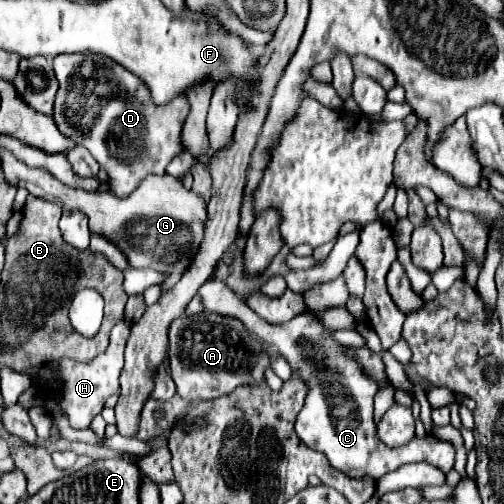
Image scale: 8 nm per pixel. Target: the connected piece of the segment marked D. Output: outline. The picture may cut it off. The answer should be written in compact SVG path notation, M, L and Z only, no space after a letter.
M60 54L52 68L58 78L54 122L66 138L82 144L108 172L114 194L128 196L148 174L164 174L170 160L184 152L180 130L188 116L186 96L168 106L152 106L148 88L134 74L102 56Z

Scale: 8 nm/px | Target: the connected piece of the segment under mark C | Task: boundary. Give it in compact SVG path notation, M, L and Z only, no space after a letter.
M208 280L198 294L204 298L206 310L224 312L226 316L244 320L244 326L262 342L272 344L278 352L288 352L288 362L300 370L300 376L310 388L304 406L296 416L294 432L308 448L322 452L332 468L352 478L368 474L376 480L410 462L428 462L442 472L450 472L454 468L454 446L450 442L426 436L414 438L408 446L402 446L402 450L388 450L388 446L380 442L372 418L376 382L346 354L344 347L330 338L330 330L322 328L322 324L308 310L290 322L272 326L248 310L248 306L240 302L238 296L220 280Z

